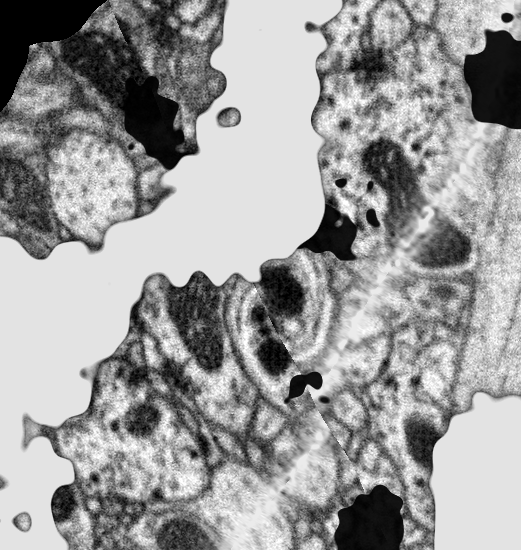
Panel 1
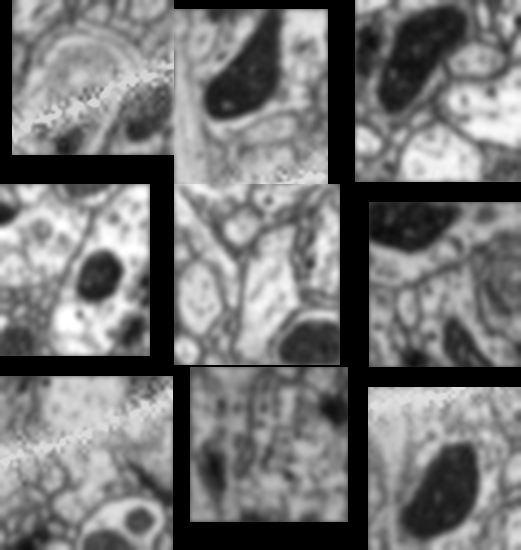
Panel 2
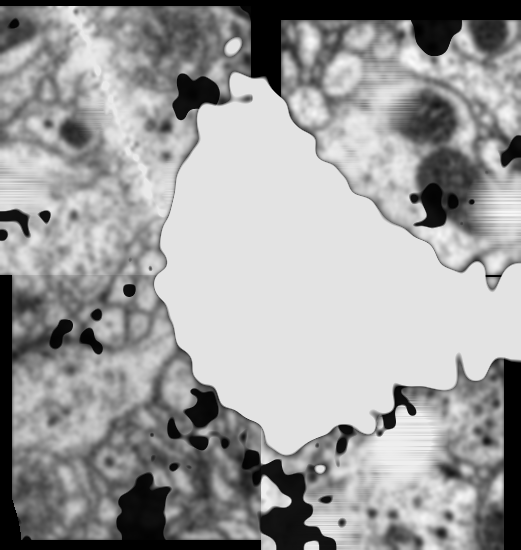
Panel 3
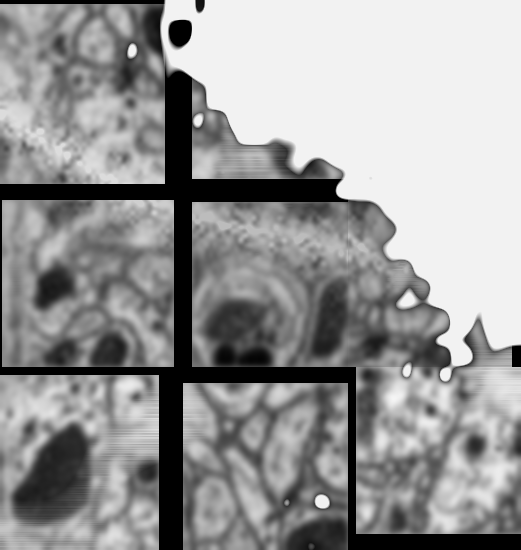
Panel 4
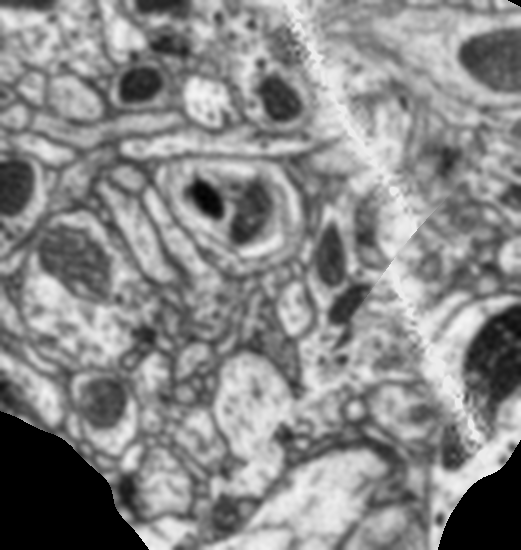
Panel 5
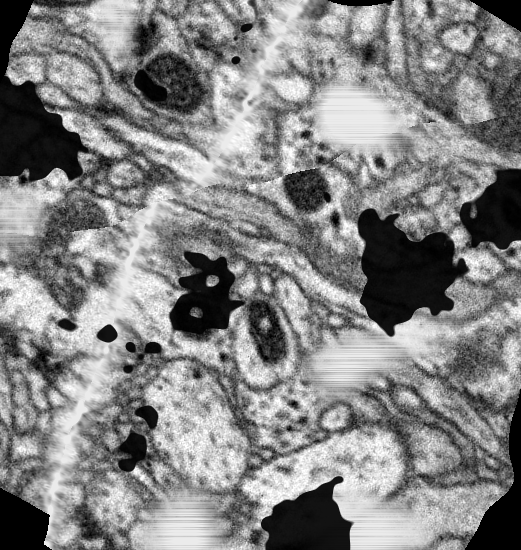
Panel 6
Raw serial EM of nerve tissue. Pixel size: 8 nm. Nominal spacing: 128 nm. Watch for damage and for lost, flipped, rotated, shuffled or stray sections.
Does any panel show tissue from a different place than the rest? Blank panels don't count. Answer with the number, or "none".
3

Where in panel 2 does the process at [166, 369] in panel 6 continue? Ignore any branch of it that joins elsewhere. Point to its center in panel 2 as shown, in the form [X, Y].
[439, 176]

